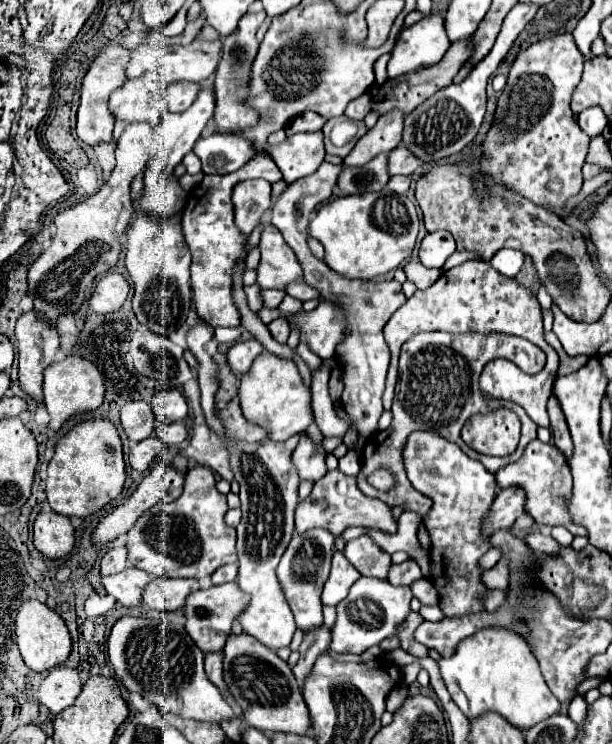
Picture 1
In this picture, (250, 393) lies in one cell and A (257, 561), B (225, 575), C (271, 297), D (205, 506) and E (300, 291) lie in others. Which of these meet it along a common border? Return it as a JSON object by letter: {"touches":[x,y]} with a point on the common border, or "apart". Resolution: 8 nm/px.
{"A":{"touches":[284,440]},"B":"apart","C":"apart","D":"apart","E":"apart"}

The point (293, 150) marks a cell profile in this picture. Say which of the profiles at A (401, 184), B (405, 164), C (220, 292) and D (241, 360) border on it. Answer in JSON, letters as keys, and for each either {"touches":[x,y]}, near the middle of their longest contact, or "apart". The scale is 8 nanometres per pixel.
{"A":"apart","B":"apart","C":{"touches":[274,162]},"D":"apart"}

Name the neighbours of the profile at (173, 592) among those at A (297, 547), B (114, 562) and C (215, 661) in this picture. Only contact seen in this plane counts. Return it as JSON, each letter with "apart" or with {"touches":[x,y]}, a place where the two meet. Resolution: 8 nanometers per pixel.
{"A":"apart","B":"apart","C":"apart"}

